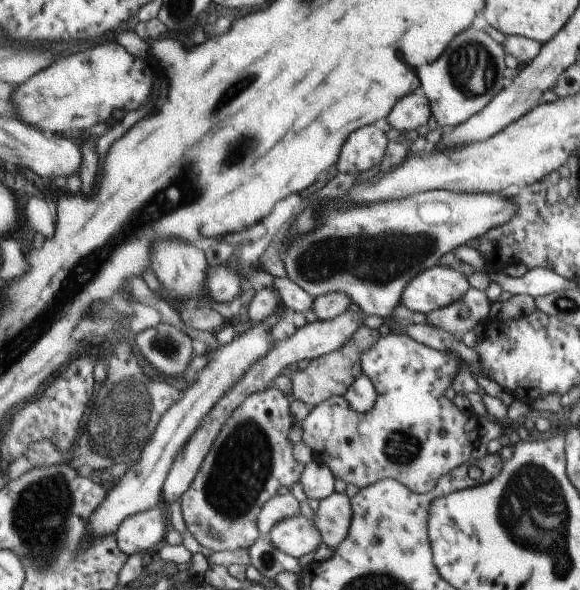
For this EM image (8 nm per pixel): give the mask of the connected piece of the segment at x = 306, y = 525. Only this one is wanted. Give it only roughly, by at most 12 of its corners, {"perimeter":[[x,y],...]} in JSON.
{"perimeter":[[312,517],[279,521],[272,545],[295,558],[315,552],[322,538]]}

